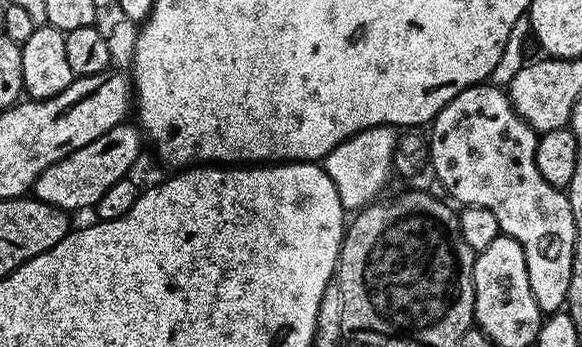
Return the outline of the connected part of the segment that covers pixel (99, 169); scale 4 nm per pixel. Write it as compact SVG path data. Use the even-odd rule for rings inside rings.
M124 123L113 127L105 131L101 139L93 139L93 143L85 143L85 147L45 167L45 171L41 171L41 175L35 180L33 197L41 203L52 204L53 207L66 211L90 210L101 199L101 195L105 195L105 191L113 187L113 183L124 180L130 174L127 172L134 167L143 145L145 146L144 138L134 124Z

